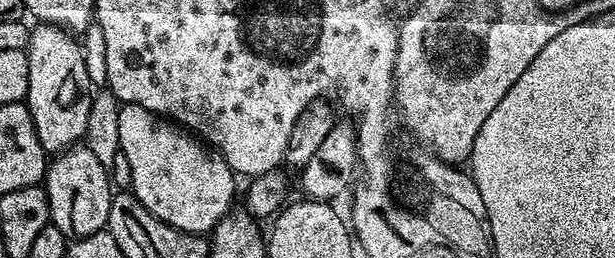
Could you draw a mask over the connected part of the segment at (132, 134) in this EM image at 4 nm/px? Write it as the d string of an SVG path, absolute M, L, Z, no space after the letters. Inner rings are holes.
M120 104L117 115L121 134L120 153L129 159L131 172L130 192L157 219L169 223L169 227L177 227L186 233L207 235L226 213L230 213L235 201L236 174L227 166L223 154L216 151L210 144L204 143L196 134L180 127L176 122L159 116L140 105Z

